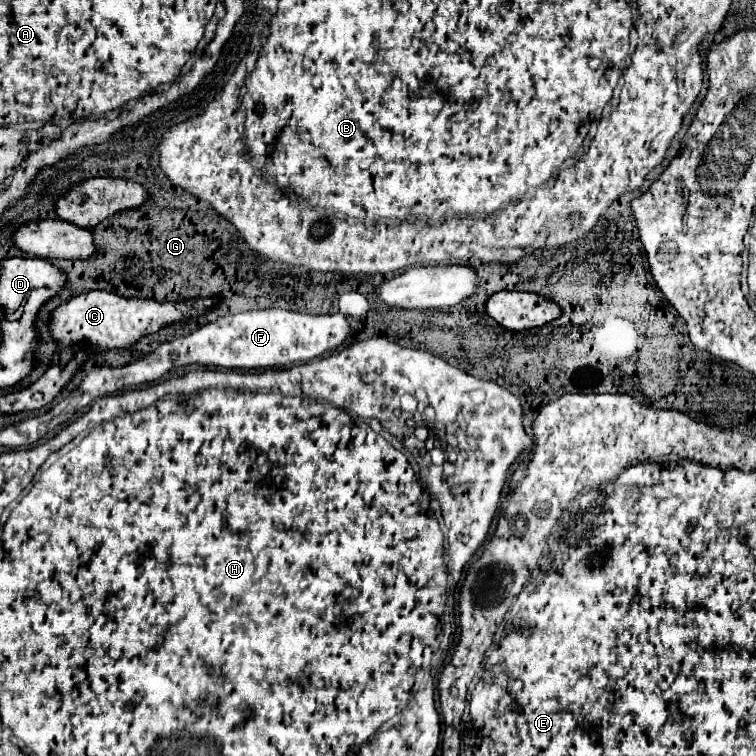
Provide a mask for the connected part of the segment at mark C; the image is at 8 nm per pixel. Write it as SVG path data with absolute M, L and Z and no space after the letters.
M88 291L72 297L70 301L58 305L50 313L50 335L54 337L58 347L68 347L76 343L90 343L92 347L116 349L130 347L142 335L156 333L160 327L174 323L188 315L198 315L216 305L216 299L196 299L192 303L156 303L152 299L120 299L108 291Z

